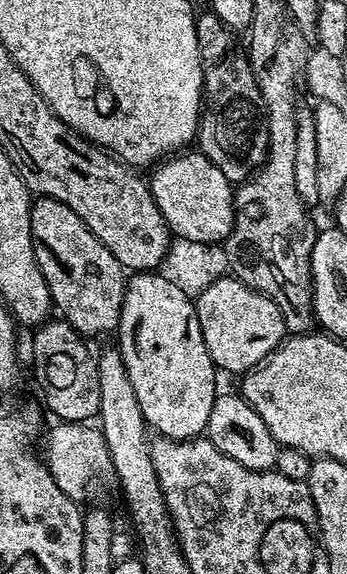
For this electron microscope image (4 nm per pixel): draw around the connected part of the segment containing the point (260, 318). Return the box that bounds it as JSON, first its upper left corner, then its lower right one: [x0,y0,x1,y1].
[194,278,286,373]

